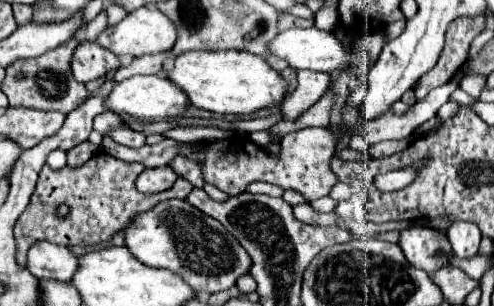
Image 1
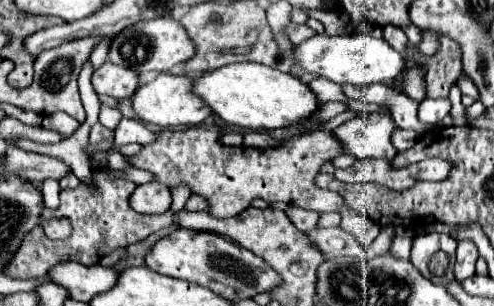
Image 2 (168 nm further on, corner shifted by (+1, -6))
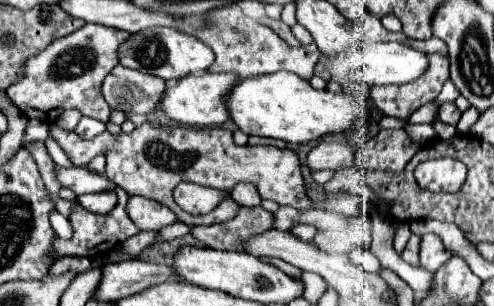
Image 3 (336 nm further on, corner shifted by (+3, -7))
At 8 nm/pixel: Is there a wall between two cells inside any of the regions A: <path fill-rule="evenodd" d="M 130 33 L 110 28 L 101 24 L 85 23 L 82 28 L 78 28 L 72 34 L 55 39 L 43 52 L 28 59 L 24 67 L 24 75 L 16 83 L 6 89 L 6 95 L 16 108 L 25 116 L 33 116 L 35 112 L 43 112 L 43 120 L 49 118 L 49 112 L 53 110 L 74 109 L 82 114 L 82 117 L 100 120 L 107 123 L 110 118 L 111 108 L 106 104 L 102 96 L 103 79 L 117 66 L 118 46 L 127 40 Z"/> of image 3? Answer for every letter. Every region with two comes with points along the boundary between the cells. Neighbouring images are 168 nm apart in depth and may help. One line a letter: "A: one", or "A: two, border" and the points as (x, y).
A: one

